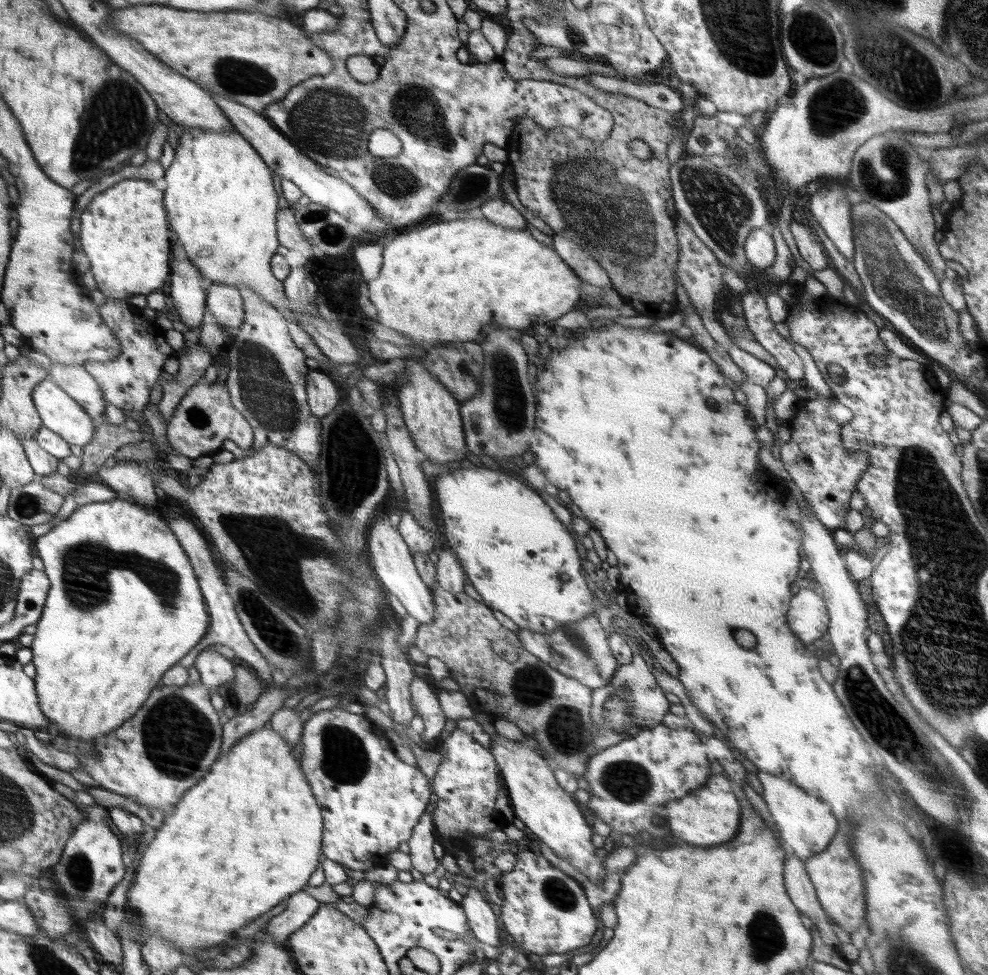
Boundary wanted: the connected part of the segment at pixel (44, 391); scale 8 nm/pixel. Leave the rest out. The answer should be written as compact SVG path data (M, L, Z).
M42 379L32 389L31 395L41 424L48 430L78 446L94 439L97 423L53 379Z

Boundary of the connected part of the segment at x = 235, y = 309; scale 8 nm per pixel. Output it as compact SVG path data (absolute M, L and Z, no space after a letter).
M218 282L208 290L205 308L212 321L225 328L238 328L244 320L243 299L236 287Z

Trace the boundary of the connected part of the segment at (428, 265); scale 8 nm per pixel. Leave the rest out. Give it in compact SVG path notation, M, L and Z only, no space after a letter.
M486 218L432 222L396 236L383 250L384 266L378 278L367 281L368 296L378 310L378 322L408 334L418 346L432 348L442 342L470 342L488 324L526 330L564 316L574 310L580 298L582 279L576 278L576 272L554 250L536 242L526 230L508 230Z

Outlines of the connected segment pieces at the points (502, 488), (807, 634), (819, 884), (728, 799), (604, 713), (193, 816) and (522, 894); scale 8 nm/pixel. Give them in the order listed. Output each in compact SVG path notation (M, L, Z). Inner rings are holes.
M458 465L440 474L434 483L445 524L442 530L447 538L445 546L457 554L465 576L482 596L484 604L504 612L519 628L544 634L559 629L560 624L572 624L594 613L588 584L580 574L582 564L576 544L564 524L532 488L502 470L461 469Z
M805 585L790 601L786 617L789 629L805 645L812 642L820 644L826 635L829 616L826 603L814 589Z
M815 854L804 860L805 869L813 882L818 900L834 924L844 931L856 932L866 922L865 882L857 860L832 860L832 854Z
M721 774L712 776L705 786L692 790L683 798L676 800L676 804L669 802L665 819L672 835L677 836L682 842L698 844L698 846L716 846L722 842L732 841L739 830L741 807L732 793L730 780ZM672 804L672 806L670 806Z
M635 653L628 664L620 665L610 684L596 690L591 708L592 723L598 728L594 740L595 749L606 750L608 747L623 743L630 736L634 737L638 730L654 728L662 724L662 718L670 708L666 697L664 692L658 688L658 683L654 680L646 661Z
M264 726L256 732L246 735L244 739L240 739L226 756L216 760L216 768L212 768L212 772L208 776L204 776L204 780L200 780L200 784L196 784L196 788L192 788L192 792L188 792L188 796L184 796L184 800L179 800L178 806L174 806L170 815L165 817L162 826L157 829L156 838L148 844L142 858L138 860L139 865L134 873L134 880L126 892L126 909L135 920L136 926L141 923L145 928L148 928L148 932L173 942L176 948L188 955L190 952L201 950L201 948L218 946L222 942L232 940L234 932L240 930L246 922L266 914L268 910L278 906L285 898L302 891L320 862L322 811L310 790L308 781L306 781L306 775L302 774L302 770L300 770L302 765L298 764L298 760L292 756L290 748L292 746L280 737L280 733Z
M530 851L515 856L516 865L510 872L503 872L500 882L504 893L501 919L514 942L526 952L540 956L580 952L580 948L596 944L596 936L600 936L600 914L596 916L596 908L592 908L584 884L576 880L576 876L569 876L564 868L556 868L552 860L540 854L536 856Z

